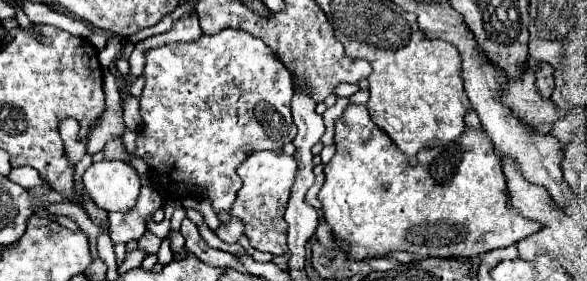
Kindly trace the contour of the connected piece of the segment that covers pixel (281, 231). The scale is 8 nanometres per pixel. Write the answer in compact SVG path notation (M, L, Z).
M262 150L252 152L238 168L238 176L242 178L242 188L238 190L236 202L232 206L232 214L242 218L246 224L246 236L252 248L270 254L286 254L286 200L290 198L290 188L294 184L294 176L298 172L298 162L294 156L284 150Z

